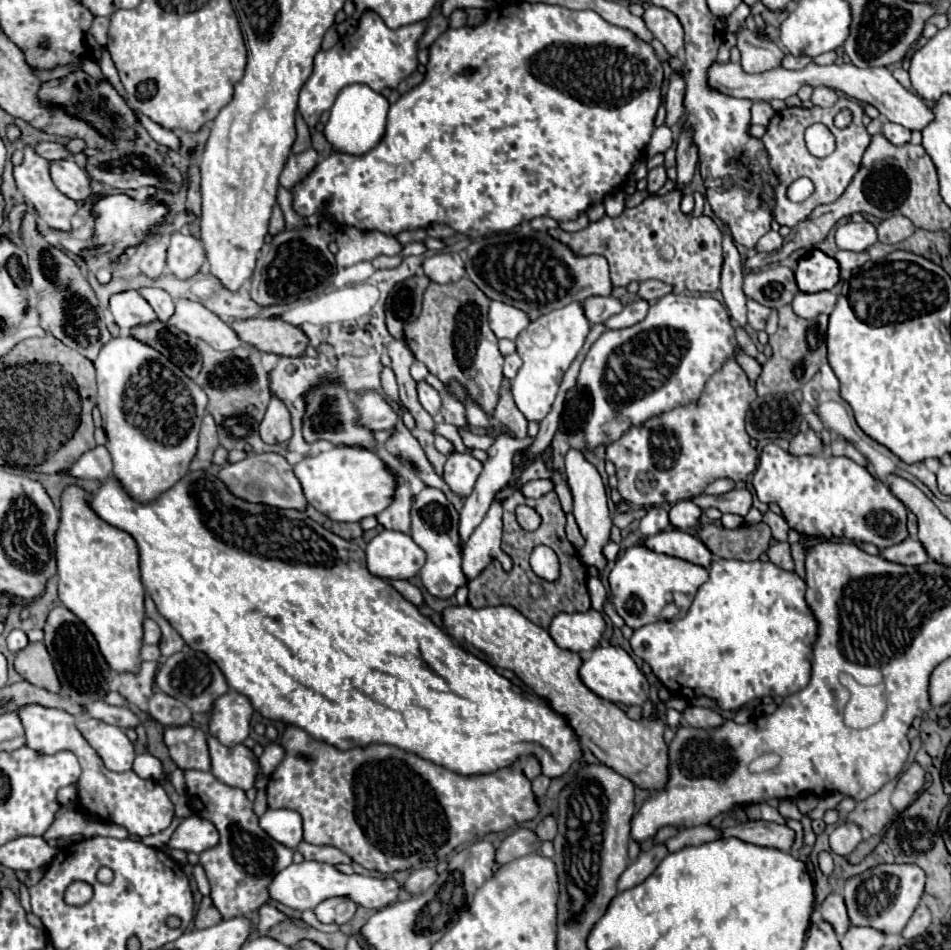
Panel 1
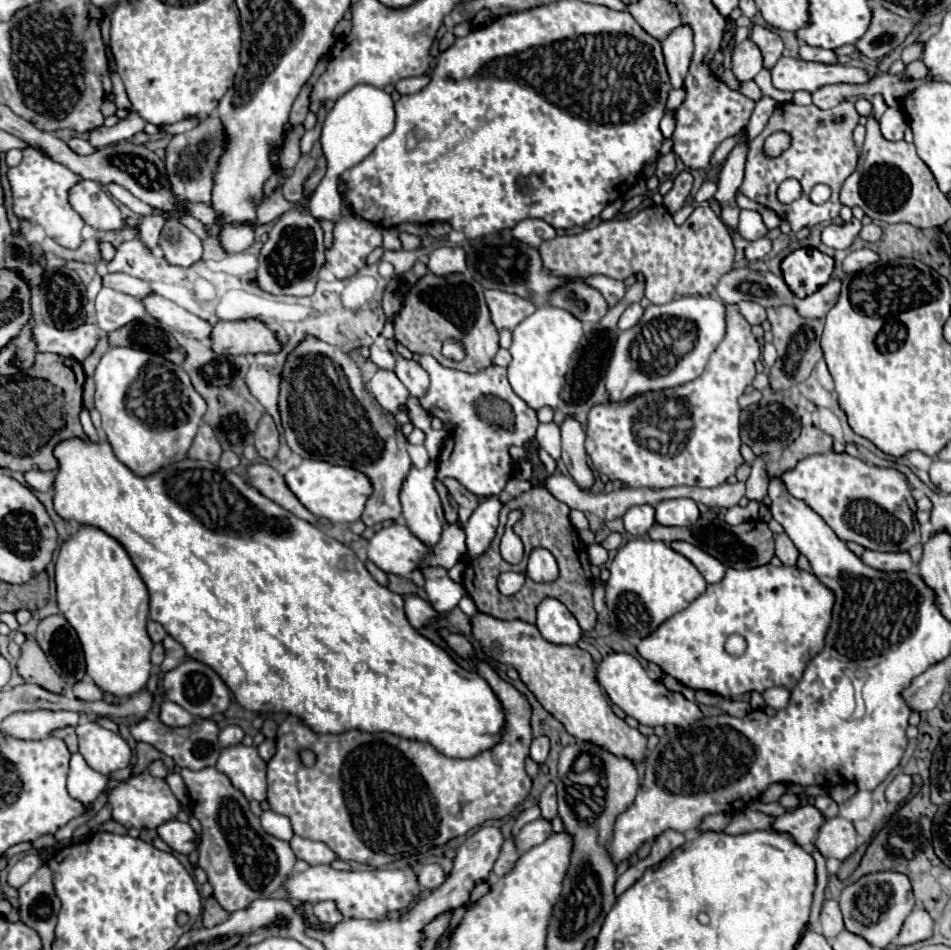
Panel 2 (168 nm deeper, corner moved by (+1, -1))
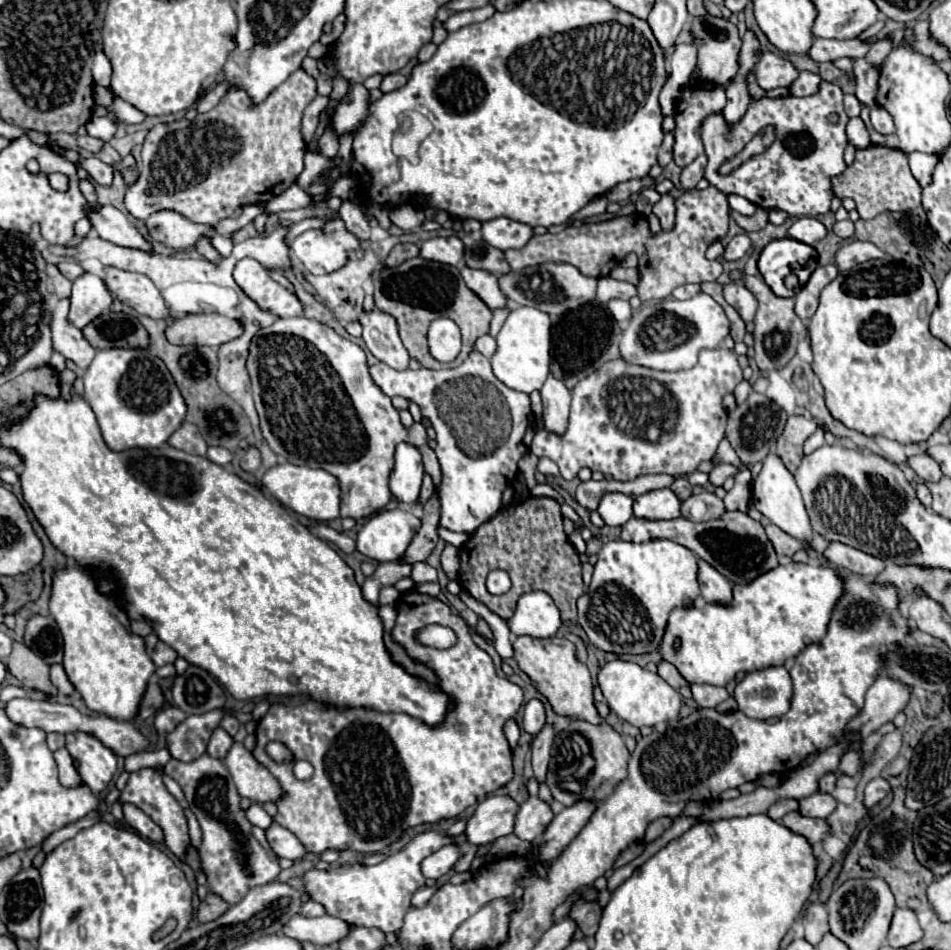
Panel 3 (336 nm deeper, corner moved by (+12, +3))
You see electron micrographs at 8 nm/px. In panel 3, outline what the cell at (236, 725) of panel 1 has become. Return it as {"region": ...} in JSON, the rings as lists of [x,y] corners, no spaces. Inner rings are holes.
{"region":[[[218,727],[218,729],[212,733],[212,737],[210,737],[210,743],[208,743],[208,755],[222,761],[222,759],[226,757],[226,753],[230,751],[232,743],[234,743],[232,737],[230,737],[224,729]]]}

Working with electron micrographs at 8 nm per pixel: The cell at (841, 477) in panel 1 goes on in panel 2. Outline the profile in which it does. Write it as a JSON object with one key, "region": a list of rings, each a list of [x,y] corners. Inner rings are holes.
{"region":[[[847,453],[809,455],[779,475],[787,491],[807,503],[843,541],[855,541],[873,551],[909,551],[919,543],[915,501],[907,479],[897,469],[867,465]]]}

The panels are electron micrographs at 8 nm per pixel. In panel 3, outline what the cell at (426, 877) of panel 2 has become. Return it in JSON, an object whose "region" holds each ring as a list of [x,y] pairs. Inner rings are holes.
{"region":[[[446,845],[438,851],[434,851],[432,855],[428,855],[422,861],[422,873],[424,877],[430,879],[440,879],[442,875],[446,875],[448,871],[454,869],[454,865],[458,863],[458,859],[462,857],[462,849],[458,845]]]}

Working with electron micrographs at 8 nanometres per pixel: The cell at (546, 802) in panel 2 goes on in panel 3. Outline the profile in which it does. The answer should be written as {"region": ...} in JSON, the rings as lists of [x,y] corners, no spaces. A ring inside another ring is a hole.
{"region":[[[546,723],[532,741],[532,767],[534,767],[534,777],[538,779],[538,783],[544,781],[544,777],[546,777],[546,767],[548,767],[554,735],[556,735],[554,727],[550,723]]]}

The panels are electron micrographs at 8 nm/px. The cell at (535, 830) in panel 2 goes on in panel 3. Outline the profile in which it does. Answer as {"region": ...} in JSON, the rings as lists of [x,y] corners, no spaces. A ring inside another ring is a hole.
{"region":[[[534,777],[528,779],[528,791],[530,791],[530,799],[520,805],[520,811],[516,815],[514,835],[532,843],[544,833],[548,823],[554,819],[554,813],[552,813],[550,803],[542,801],[536,795],[536,779]]]}

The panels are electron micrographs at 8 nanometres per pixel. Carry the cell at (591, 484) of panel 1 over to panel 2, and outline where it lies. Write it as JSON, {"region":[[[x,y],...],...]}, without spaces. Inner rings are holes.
{"region":[[[567,417],[565,423],[561,425],[561,439],[563,439],[561,459],[563,459],[569,475],[575,479],[575,483],[581,489],[585,489],[585,491],[591,489],[595,483],[595,477],[587,463],[585,431],[573,417]]]}

